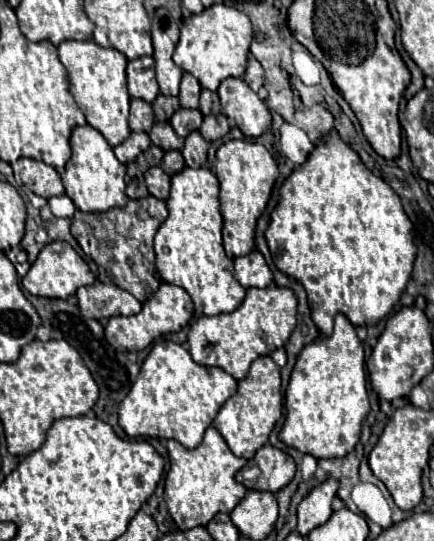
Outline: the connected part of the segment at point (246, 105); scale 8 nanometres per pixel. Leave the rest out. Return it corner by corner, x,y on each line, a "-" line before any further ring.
229,77
219,85
221,113
237,123
245,137
259,137
271,127
271,113
257,93
243,81

